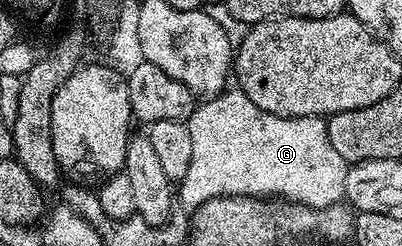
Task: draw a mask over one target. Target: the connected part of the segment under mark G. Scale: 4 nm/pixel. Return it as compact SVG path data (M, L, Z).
M224 90L220 96L204 99L185 123L193 137L193 158L189 161L185 178L177 184L177 200L184 209L200 208L214 196L282 198L310 208L328 208L344 199L345 174L349 165L337 150L333 150L327 122L322 116L269 114L253 106L244 92Z

